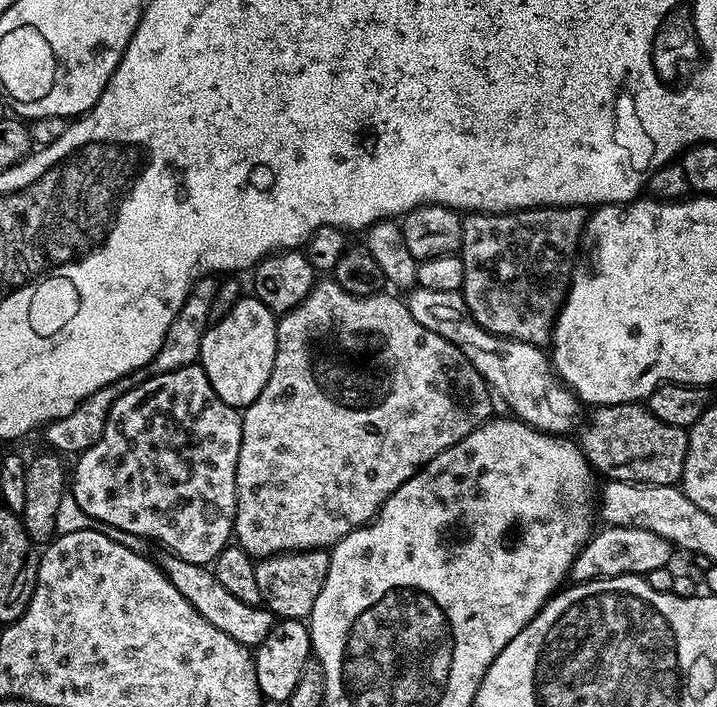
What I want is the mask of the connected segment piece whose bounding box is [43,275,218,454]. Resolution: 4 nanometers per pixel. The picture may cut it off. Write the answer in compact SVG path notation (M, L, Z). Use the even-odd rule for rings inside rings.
M215 275L203 276L196 282L196 285L190 290L186 302L182 302L174 322L170 322L170 330L166 330L166 338L162 342L158 354L154 354L154 358L149 362L146 371L131 372L128 376L110 382L110 386L102 386L102 390L94 390L94 394L90 394L90 398L86 398L81 404L74 406L74 410L70 410L70 414L49 422L43 429L44 440L52 447L49 449L58 454L65 454L64 452L79 454L90 450L94 446L94 442L98 442L98 438L102 438L102 430L106 430L110 410L114 406L114 402L118 402L118 398L122 398L122 394L134 390L139 384L146 382L149 376L166 374L179 368L185 368L187 364L197 363L200 359L200 343L204 337L206 321L212 314L212 303L217 287L218 280Z

